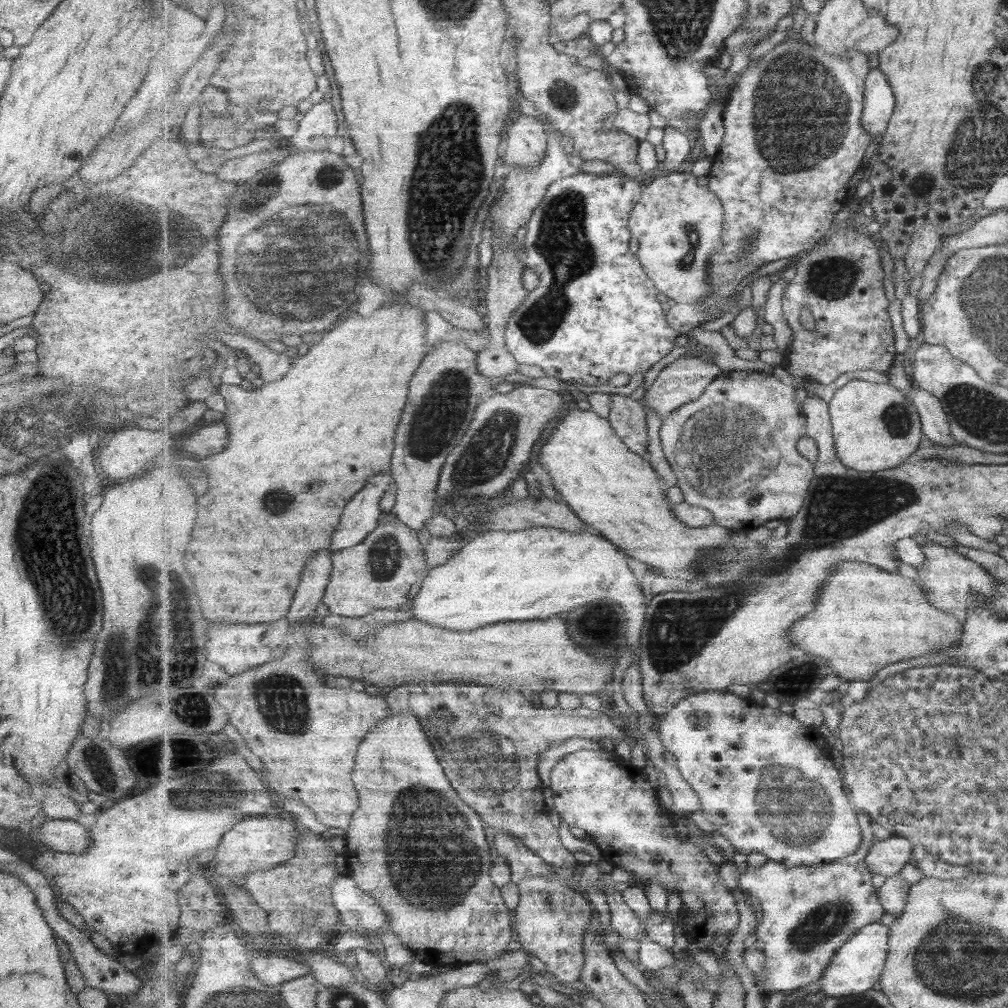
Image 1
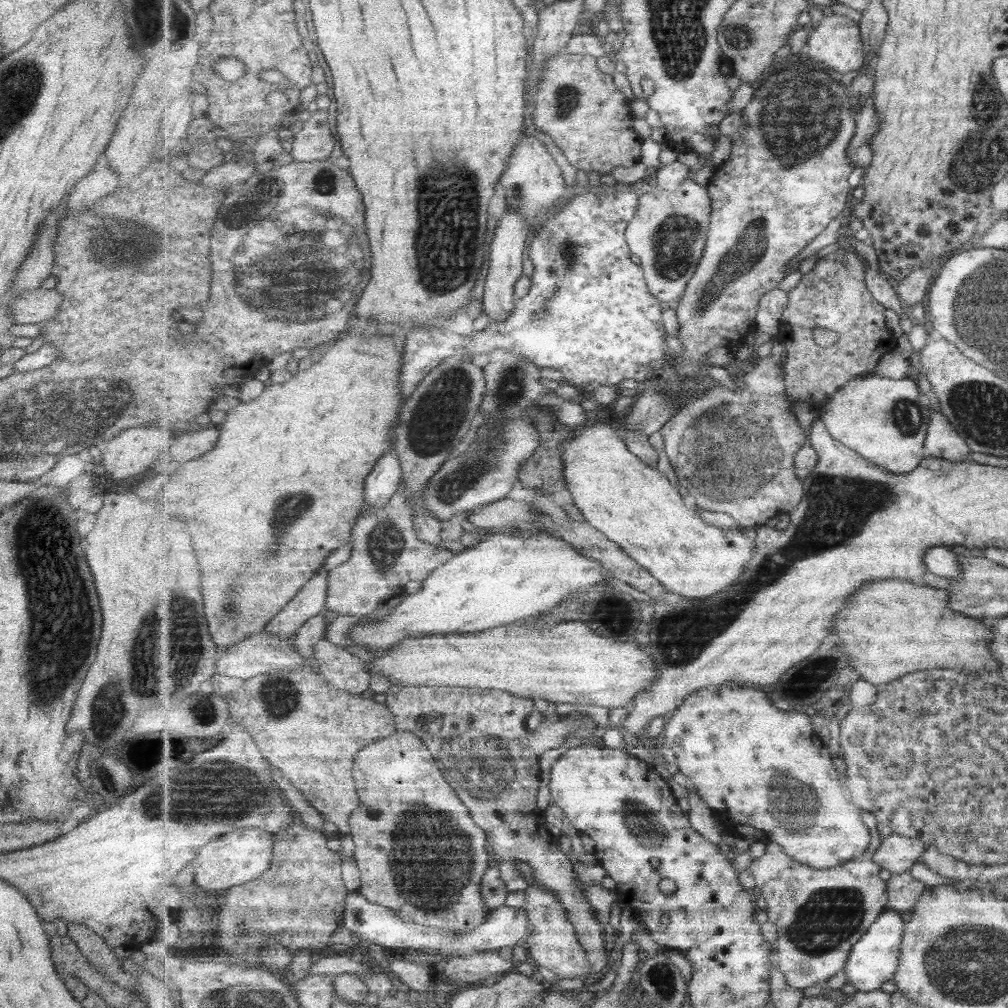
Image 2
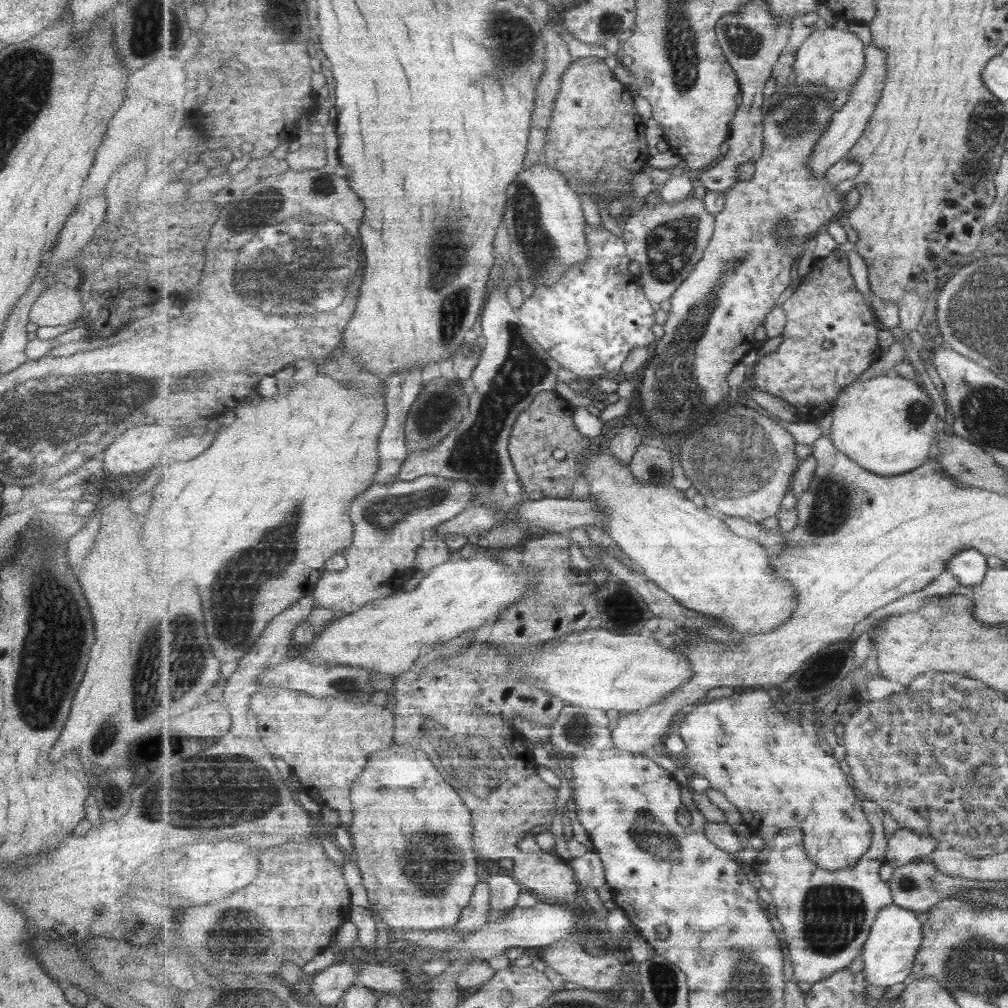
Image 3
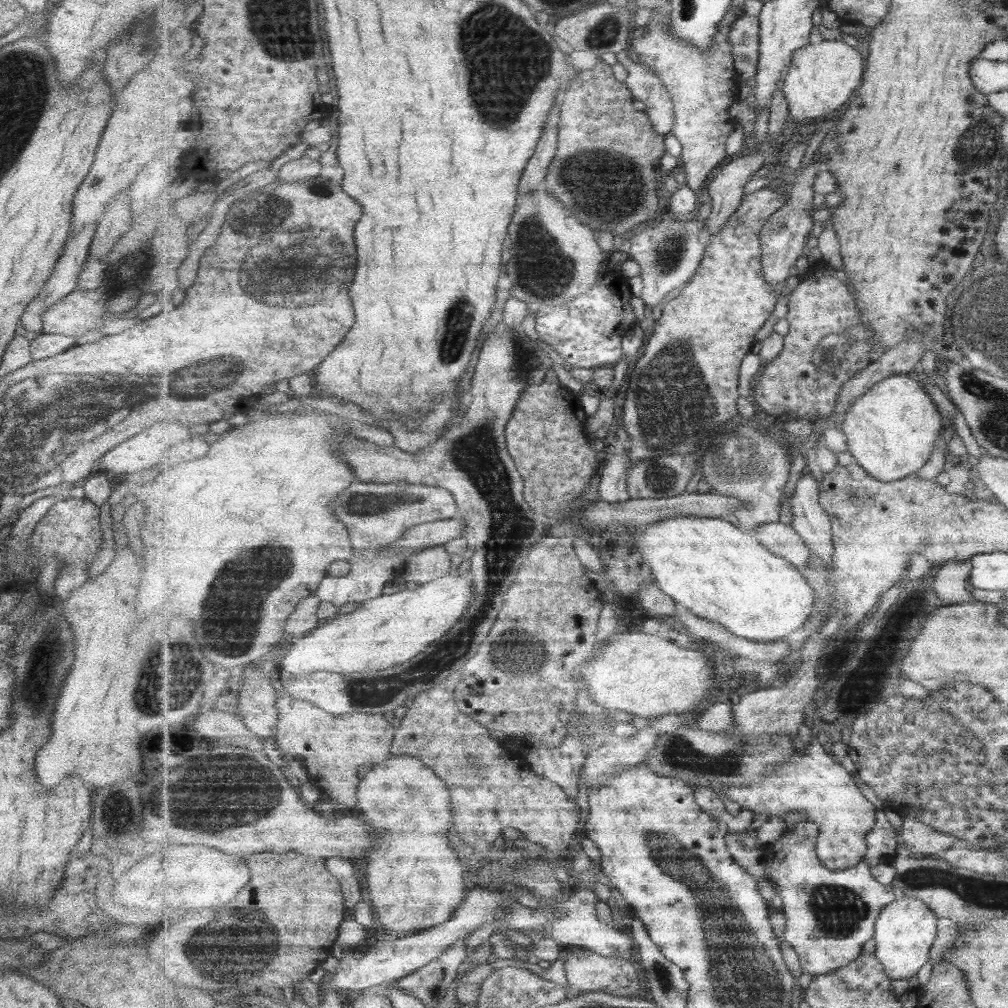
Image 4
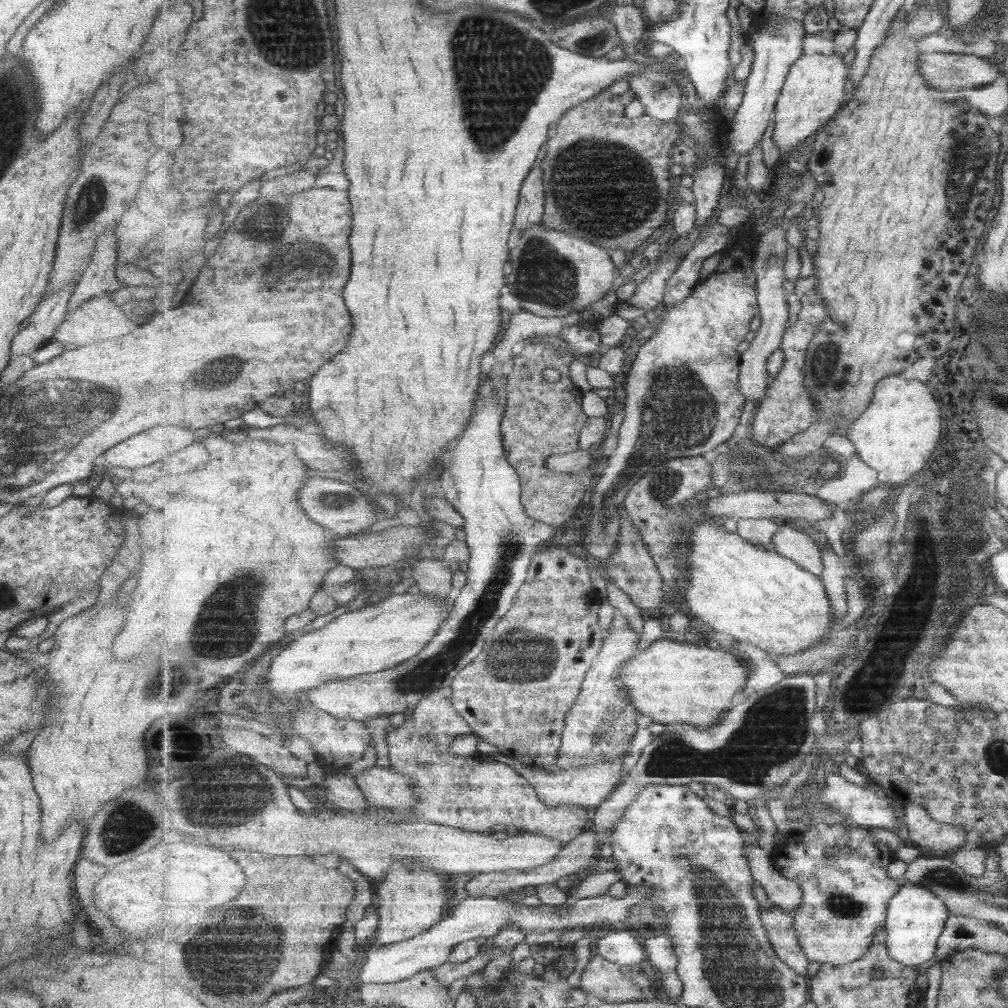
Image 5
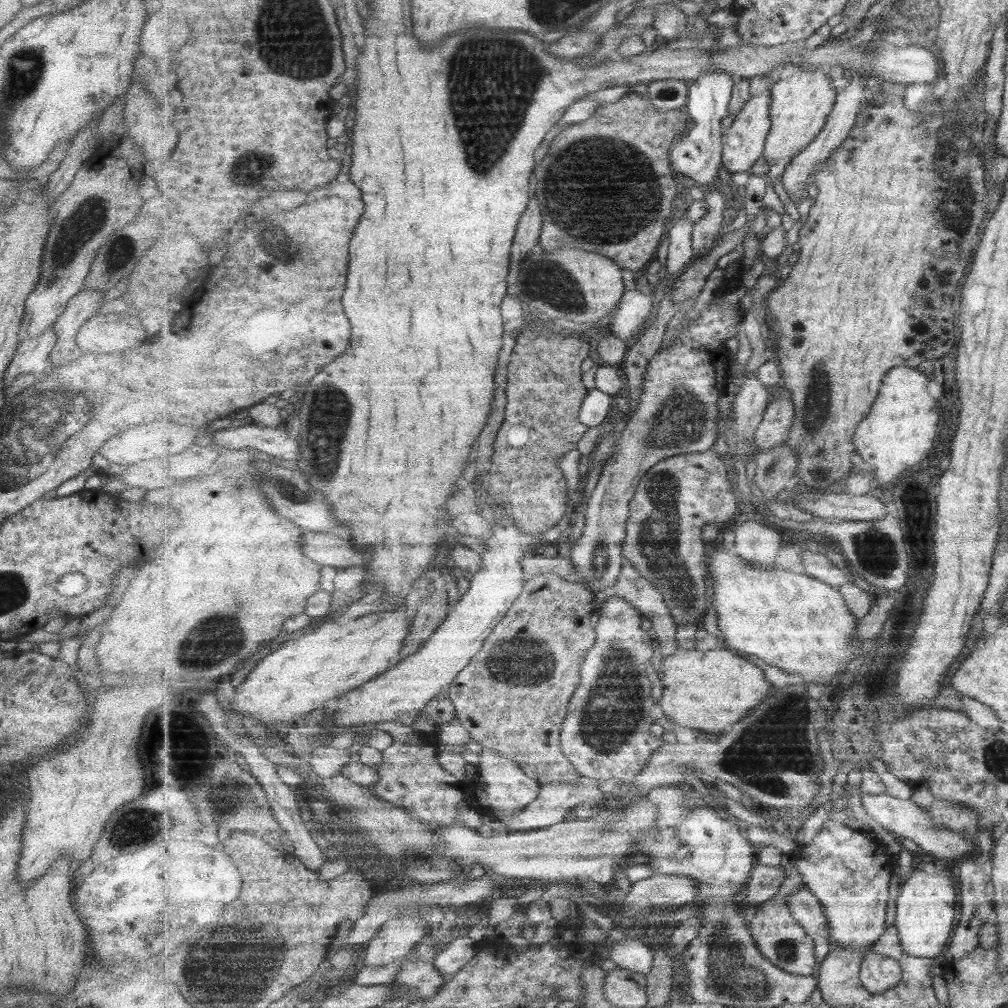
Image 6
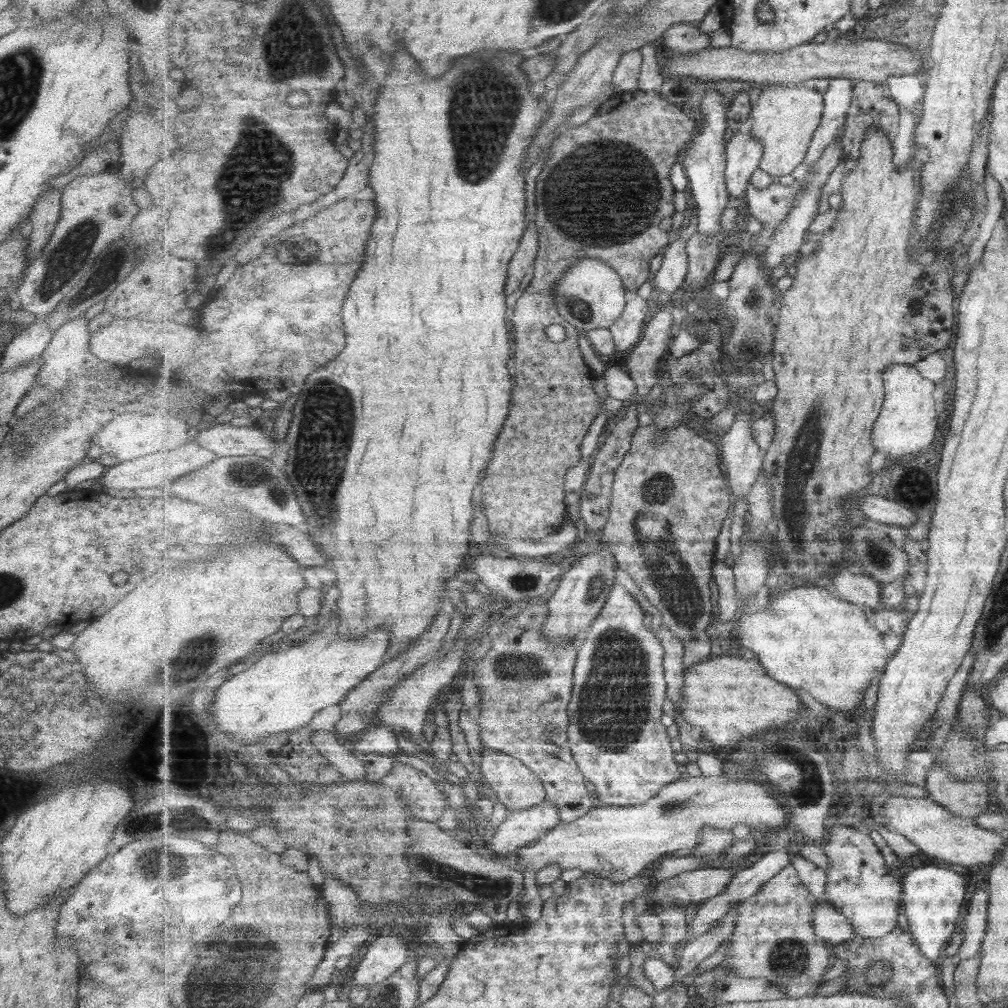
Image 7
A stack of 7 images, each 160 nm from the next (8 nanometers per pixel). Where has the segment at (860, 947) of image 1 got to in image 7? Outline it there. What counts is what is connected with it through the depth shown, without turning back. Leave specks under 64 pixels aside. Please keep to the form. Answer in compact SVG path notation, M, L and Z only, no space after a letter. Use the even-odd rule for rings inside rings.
M923 866L905 873L904 883L904 910L908 919L909 929L914 941L919 945L920 951L937 963L940 968L944 948L951 937L955 918L959 916L959 906L963 900L963 880L959 873L948 868Z

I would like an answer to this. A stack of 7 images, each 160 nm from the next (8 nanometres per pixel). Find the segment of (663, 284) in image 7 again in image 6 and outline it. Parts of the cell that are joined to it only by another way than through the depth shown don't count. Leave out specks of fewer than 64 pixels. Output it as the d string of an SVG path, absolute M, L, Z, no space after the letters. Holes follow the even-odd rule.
M681 211L679 220L669 231L669 245L664 272L679 277L695 261L696 252L693 248L692 235L694 224Z

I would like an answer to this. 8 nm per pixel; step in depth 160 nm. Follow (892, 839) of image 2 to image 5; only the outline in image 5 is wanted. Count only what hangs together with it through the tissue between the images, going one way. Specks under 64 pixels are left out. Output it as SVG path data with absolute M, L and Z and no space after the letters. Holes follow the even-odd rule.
M914 802L905 803L903 812L910 842L914 846L929 848L939 854L962 848L966 830L961 825L933 820L926 808Z

